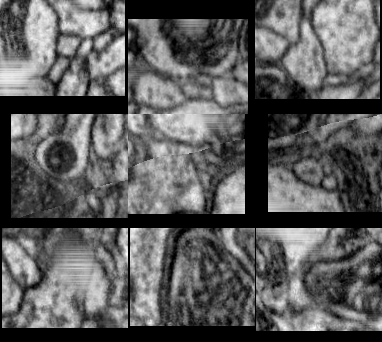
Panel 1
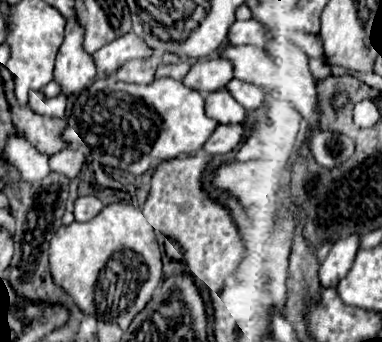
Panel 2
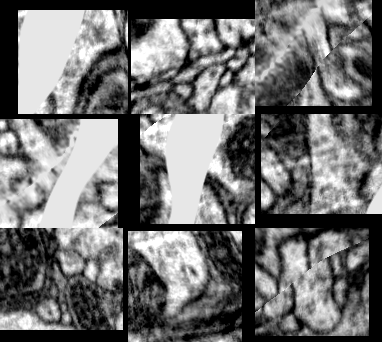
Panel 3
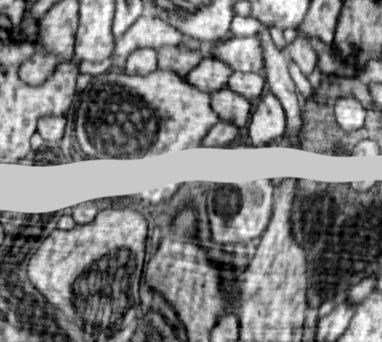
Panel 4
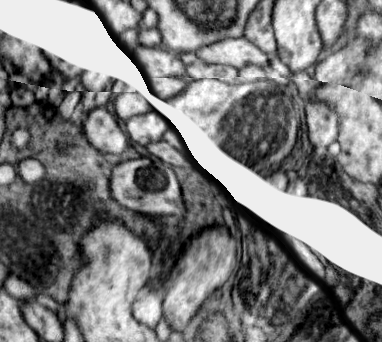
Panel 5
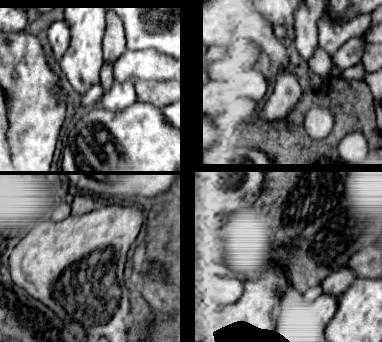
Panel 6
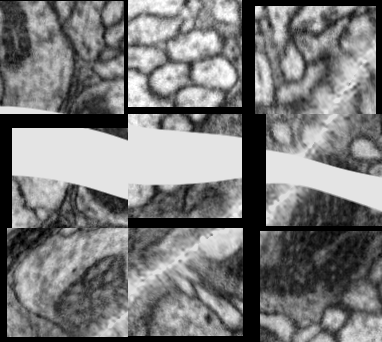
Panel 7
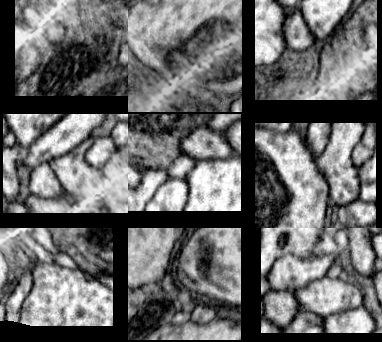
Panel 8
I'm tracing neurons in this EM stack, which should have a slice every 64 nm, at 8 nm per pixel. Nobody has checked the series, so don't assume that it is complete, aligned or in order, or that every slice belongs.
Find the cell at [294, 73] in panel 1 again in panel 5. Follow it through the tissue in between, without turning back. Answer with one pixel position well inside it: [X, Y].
[298, 48]

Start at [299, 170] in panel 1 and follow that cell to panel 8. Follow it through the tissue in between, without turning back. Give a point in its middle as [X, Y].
[202, 313]

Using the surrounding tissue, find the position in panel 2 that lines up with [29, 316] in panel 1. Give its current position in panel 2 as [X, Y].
[333, 307]

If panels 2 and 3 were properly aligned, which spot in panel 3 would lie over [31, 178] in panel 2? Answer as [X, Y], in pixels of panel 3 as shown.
[101, 276]

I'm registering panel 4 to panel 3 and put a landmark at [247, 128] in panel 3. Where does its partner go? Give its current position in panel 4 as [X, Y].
[148, 100]

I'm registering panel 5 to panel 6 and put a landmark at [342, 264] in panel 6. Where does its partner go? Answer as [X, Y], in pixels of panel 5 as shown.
[28, 278]

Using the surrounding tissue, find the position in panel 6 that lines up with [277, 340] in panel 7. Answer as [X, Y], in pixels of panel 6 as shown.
[271, 306]

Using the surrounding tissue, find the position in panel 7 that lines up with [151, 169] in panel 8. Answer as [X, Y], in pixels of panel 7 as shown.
[294, 332]

